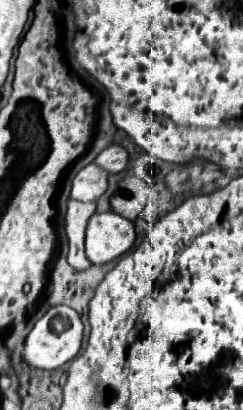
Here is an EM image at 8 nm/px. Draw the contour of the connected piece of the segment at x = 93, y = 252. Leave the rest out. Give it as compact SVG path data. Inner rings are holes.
M115 212L93 214L87 226L85 252L93 264L107 264L135 244L135 224Z

